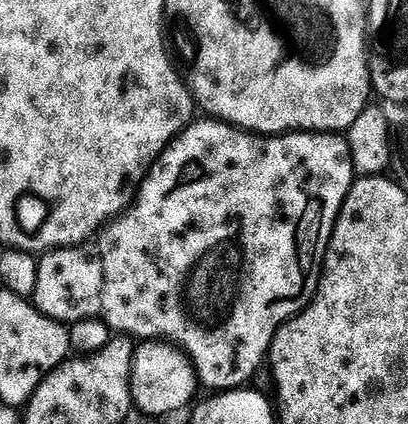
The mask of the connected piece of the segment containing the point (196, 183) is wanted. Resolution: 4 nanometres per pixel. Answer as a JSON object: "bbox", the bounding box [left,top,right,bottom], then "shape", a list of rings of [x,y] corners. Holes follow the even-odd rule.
{"bbox":[33,117,357,393],"shape":[[[210,117],[200,118],[198,121],[188,123],[175,140],[159,155],[159,160],[156,161],[151,167],[151,172],[143,178],[143,183],[139,186],[138,192],[135,197],[135,202],[132,206],[128,207],[122,215],[116,215],[102,231],[91,236],[85,243],[79,243],[75,247],[61,247],[54,251],[49,251],[38,256],[39,268],[37,269],[37,289],[33,296],[33,306],[47,319],[56,319],[58,323],[64,325],[72,325],[77,322],[85,321],[86,319],[99,319],[103,320],[112,332],[122,332],[124,336],[134,337],[139,341],[170,341],[178,345],[182,350],[187,352],[191,362],[195,365],[195,374],[199,376],[199,382],[204,388],[208,387],[209,390],[215,391],[211,393],[222,393],[225,391],[234,391],[242,388],[255,374],[259,371],[259,366],[264,366],[265,360],[268,358],[271,350],[271,343],[275,339],[275,334],[282,329],[283,325],[290,321],[295,315],[300,315],[305,308],[311,304],[311,299],[317,293],[319,288],[319,279],[323,276],[323,259],[327,255],[327,249],[331,246],[331,240],[335,233],[335,223],[339,220],[339,214],[343,208],[343,202],[348,193],[351,192],[351,187],[355,184],[357,174],[354,169],[353,157],[350,155],[350,145],[348,140],[339,133],[328,133],[325,131],[297,131],[285,135],[257,135],[250,131],[241,131],[238,127],[232,127],[230,123],[222,122],[218,119]],[[239,235],[243,239],[243,247],[245,247],[245,259],[197,259],[207,247],[227,239],[227,237],[235,237]]]}

